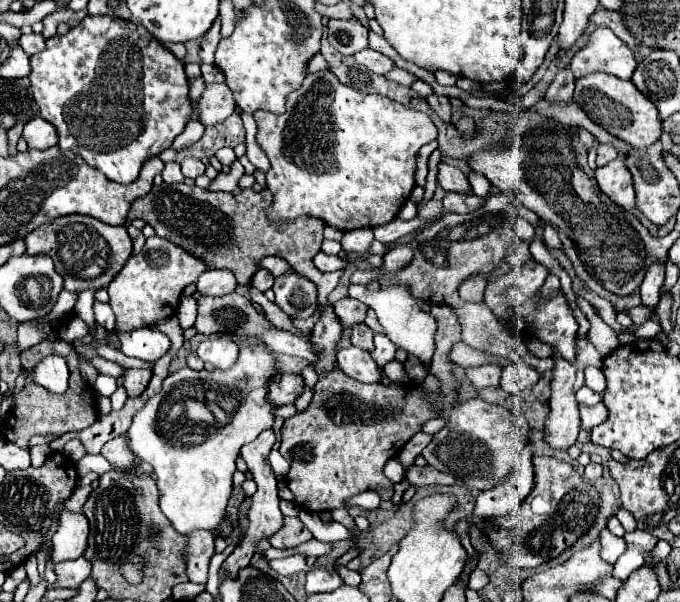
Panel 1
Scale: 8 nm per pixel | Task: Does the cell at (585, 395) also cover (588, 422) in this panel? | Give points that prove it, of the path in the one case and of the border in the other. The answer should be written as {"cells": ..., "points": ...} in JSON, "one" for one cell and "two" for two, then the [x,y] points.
{"cells":"two","points":[[578,405],[584,404],[587,406],[592,406],[595,404],[599,404],[599,402],[603,401]]}

